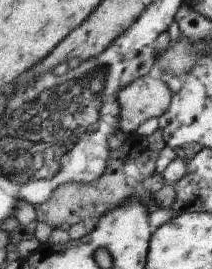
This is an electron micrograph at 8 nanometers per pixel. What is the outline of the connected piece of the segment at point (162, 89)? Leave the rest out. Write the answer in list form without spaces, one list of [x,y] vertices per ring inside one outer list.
[[[146,75],[131,82],[119,92],[119,129],[125,135],[134,133],[148,118],[160,118],[171,107],[174,95],[166,78],[158,75]]]

